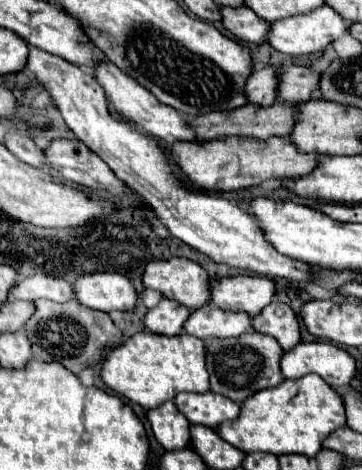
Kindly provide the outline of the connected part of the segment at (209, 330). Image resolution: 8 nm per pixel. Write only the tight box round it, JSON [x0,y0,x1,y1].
[183,305,251,341]

